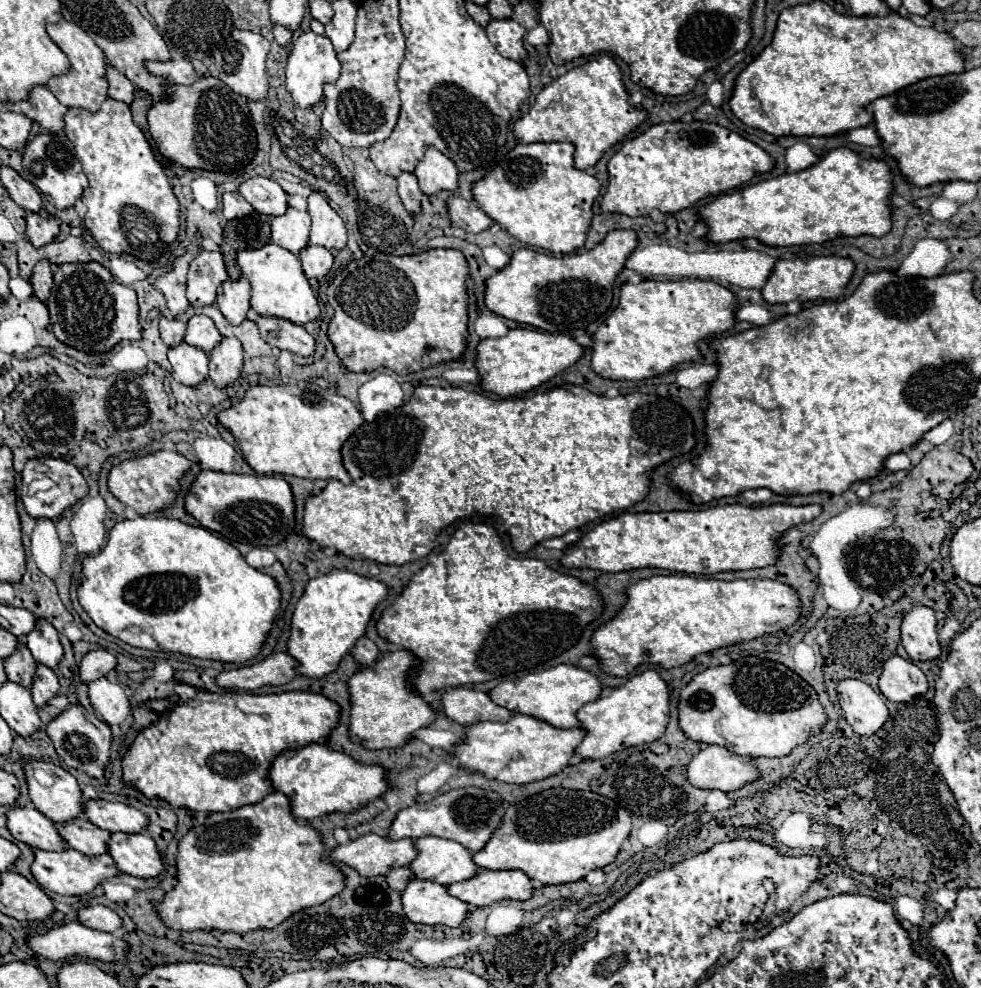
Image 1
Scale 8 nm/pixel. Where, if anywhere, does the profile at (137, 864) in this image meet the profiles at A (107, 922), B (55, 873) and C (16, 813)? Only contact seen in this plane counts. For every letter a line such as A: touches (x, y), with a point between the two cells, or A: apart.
A: apart
B: touches (114, 861)
C: apart

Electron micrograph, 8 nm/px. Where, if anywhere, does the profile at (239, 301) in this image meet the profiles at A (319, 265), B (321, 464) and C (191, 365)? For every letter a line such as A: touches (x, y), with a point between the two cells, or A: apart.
A: apart
B: apart
C: apart

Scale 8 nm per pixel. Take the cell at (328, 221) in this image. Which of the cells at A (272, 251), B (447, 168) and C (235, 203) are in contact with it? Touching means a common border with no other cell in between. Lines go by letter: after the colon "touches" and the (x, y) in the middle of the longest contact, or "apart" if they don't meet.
A: apart
B: apart
C: apart

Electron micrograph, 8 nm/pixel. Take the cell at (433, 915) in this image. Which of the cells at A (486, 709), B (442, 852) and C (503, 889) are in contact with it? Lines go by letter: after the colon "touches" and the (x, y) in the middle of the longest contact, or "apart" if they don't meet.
A: apart
B: touches (430, 879)
C: touches (456, 897)

